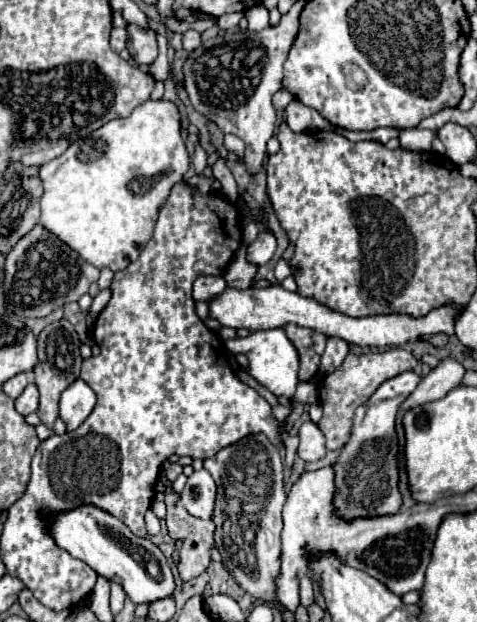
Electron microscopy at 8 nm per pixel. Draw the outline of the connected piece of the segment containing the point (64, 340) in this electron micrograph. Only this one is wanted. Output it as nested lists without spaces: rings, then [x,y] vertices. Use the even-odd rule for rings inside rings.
[[[68,319],[54,321],[42,329],[38,335],[38,365],[34,367],[34,381],[40,389],[40,407],[38,407],[38,417],[46,427],[54,427],[54,421],[58,417],[58,399],[62,389],[70,385],[70,381],[80,377],[80,339],[74,329],[74,325]]]

